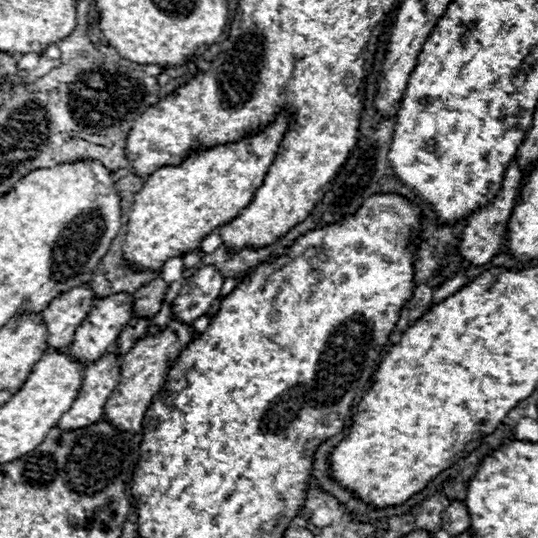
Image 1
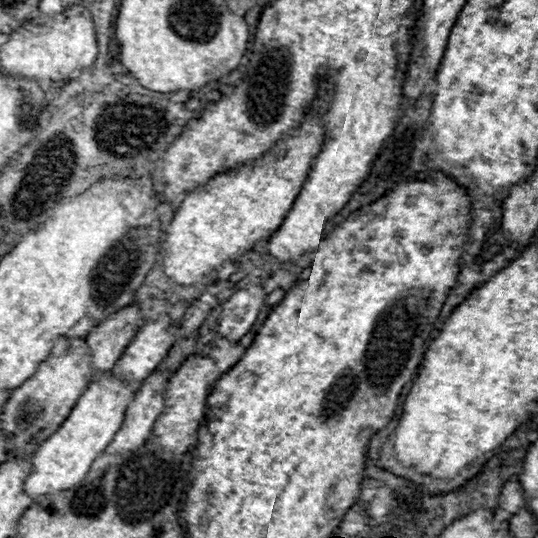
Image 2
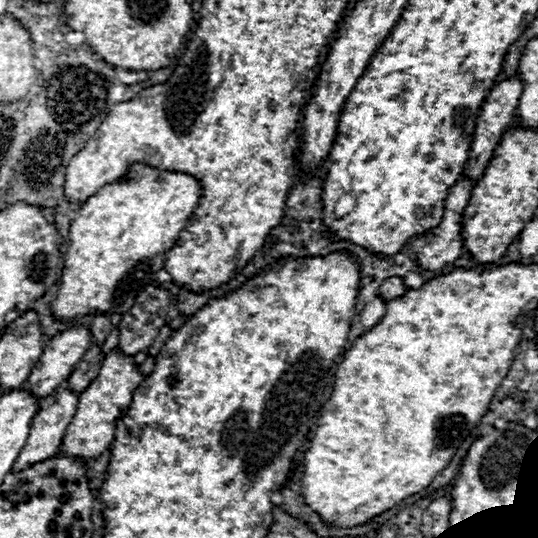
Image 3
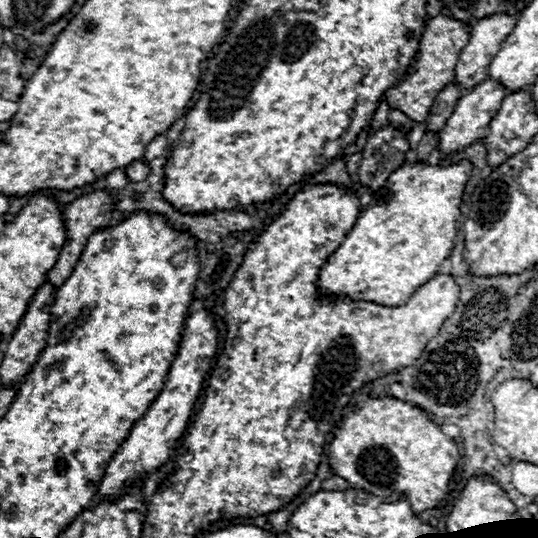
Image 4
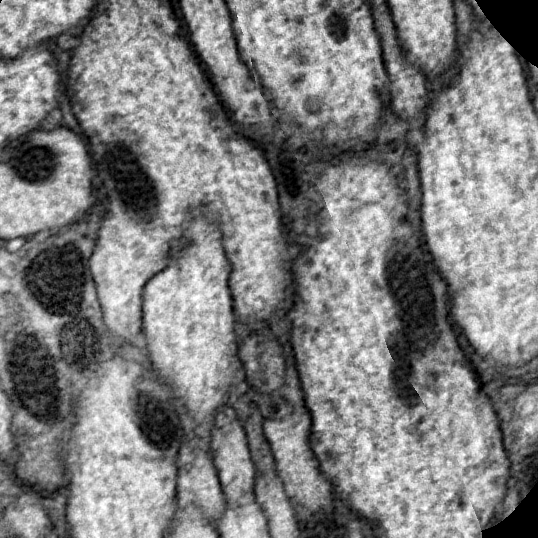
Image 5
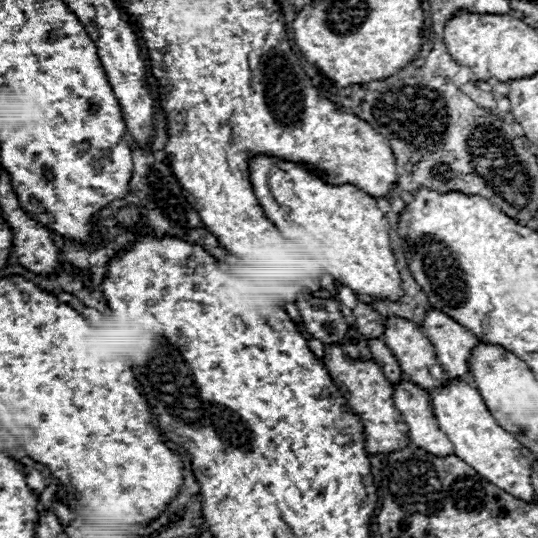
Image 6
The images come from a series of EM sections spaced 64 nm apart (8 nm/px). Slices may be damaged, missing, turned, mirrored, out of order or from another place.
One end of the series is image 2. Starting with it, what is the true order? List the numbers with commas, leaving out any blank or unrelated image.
2, 1, 6, 5, 4, 3

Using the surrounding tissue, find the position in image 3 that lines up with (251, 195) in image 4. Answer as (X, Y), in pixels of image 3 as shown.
(281, 263)

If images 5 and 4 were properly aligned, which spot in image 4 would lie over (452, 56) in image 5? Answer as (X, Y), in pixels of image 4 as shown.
(28, 212)

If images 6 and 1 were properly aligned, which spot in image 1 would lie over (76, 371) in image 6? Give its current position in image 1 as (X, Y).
(431, 367)

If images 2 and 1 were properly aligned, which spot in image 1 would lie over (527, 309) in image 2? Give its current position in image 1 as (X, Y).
(484, 327)

